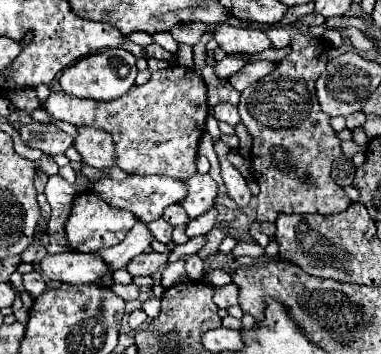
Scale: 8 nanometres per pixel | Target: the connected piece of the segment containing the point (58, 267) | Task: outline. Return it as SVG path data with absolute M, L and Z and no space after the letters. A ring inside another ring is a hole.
M76 251L46 255L36 265L36 269L52 281L62 281L62 283L72 283L72 285L98 281L100 277L112 271L104 259L98 259L98 255L76 253Z

